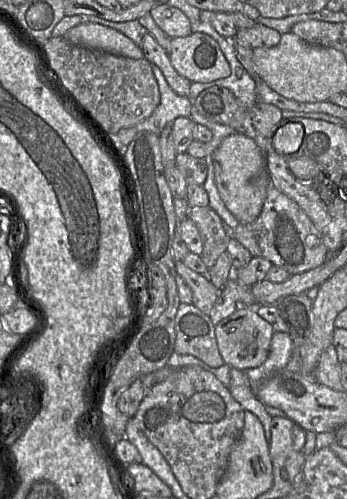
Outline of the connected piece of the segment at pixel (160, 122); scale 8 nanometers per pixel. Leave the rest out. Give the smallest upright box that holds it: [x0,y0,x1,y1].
[134,65,193,135]

